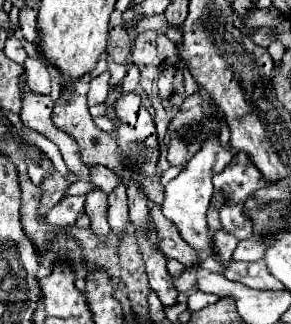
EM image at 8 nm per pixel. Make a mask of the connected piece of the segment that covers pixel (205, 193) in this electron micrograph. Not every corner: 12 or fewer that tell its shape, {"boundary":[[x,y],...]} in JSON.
{"boundary":[[219,139],[165,187],[163,215],[195,249],[213,255],[207,209],[213,175],[231,153]]}

